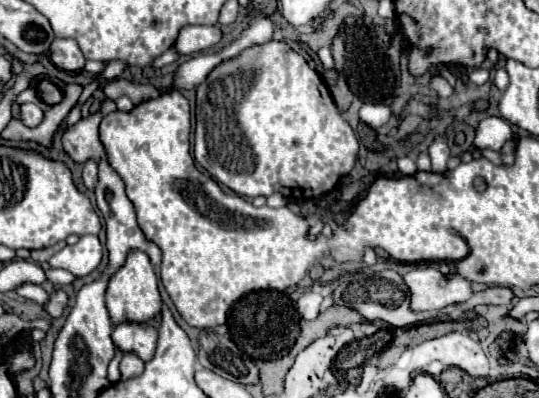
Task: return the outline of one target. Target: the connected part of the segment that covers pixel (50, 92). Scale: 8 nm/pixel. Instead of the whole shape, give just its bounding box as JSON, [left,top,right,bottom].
[36,79,64,105]

